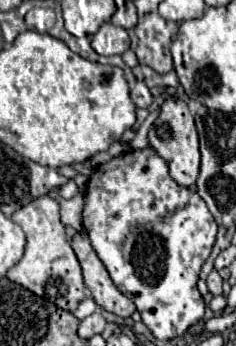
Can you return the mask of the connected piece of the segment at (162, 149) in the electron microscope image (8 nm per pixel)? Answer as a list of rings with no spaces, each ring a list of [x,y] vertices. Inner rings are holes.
[[[166,97],[166,101],[160,107],[160,115],[154,121],[148,137],[150,137],[150,147],[156,149],[156,153],[166,159],[172,179],[182,187],[194,187],[196,177],[200,173],[200,149],[198,149],[198,133],[194,125],[194,115],[190,113],[188,105],[180,99]]]

